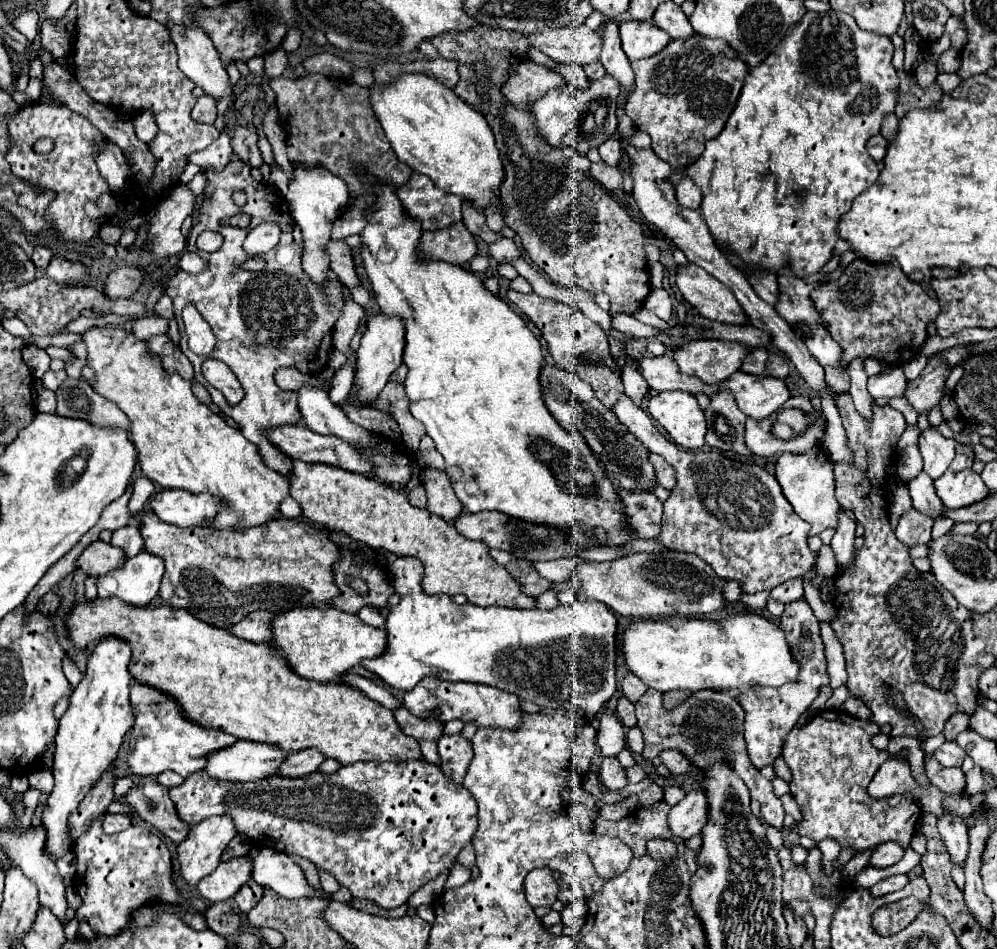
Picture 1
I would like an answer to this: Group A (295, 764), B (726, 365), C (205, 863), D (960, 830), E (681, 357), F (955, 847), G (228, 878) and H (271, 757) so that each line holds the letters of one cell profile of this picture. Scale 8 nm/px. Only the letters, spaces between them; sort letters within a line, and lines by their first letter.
A
B E
C
D F
G
H

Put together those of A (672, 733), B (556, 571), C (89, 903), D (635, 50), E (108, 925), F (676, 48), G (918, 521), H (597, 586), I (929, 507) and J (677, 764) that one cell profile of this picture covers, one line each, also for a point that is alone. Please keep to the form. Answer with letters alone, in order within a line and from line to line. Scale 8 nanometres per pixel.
A
B
C E
D
F
G
H
I
J

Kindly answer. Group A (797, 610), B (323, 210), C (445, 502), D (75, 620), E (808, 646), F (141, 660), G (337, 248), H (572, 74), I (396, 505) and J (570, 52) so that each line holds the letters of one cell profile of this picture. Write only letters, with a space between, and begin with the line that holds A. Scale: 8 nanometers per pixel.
A E
B
C
D F
G
H
I
J

